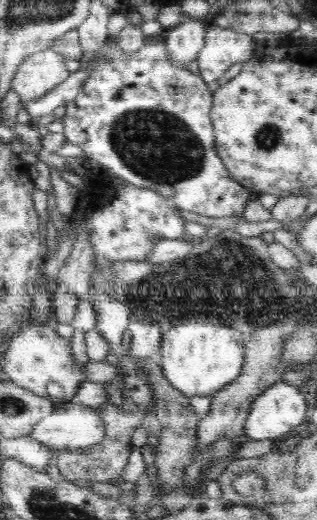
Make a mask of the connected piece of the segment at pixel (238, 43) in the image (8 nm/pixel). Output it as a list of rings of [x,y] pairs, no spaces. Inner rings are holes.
[[[210,23],[206,30],[204,48],[200,50],[197,58],[199,75],[208,84],[213,80],[220,80],[232,64],[250,59],[255,48],[258,45],[252,35]]]

